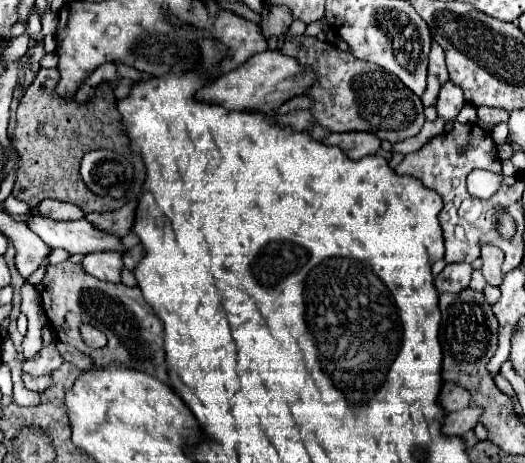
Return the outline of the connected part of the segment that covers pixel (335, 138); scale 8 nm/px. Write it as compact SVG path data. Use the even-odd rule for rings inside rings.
M350 131L350 133L330 133L324 139L326 145L338 145L346 151L350 159L362 159L366 155L374 155L380 149L378 137L374 133L362 133L362 131Z

